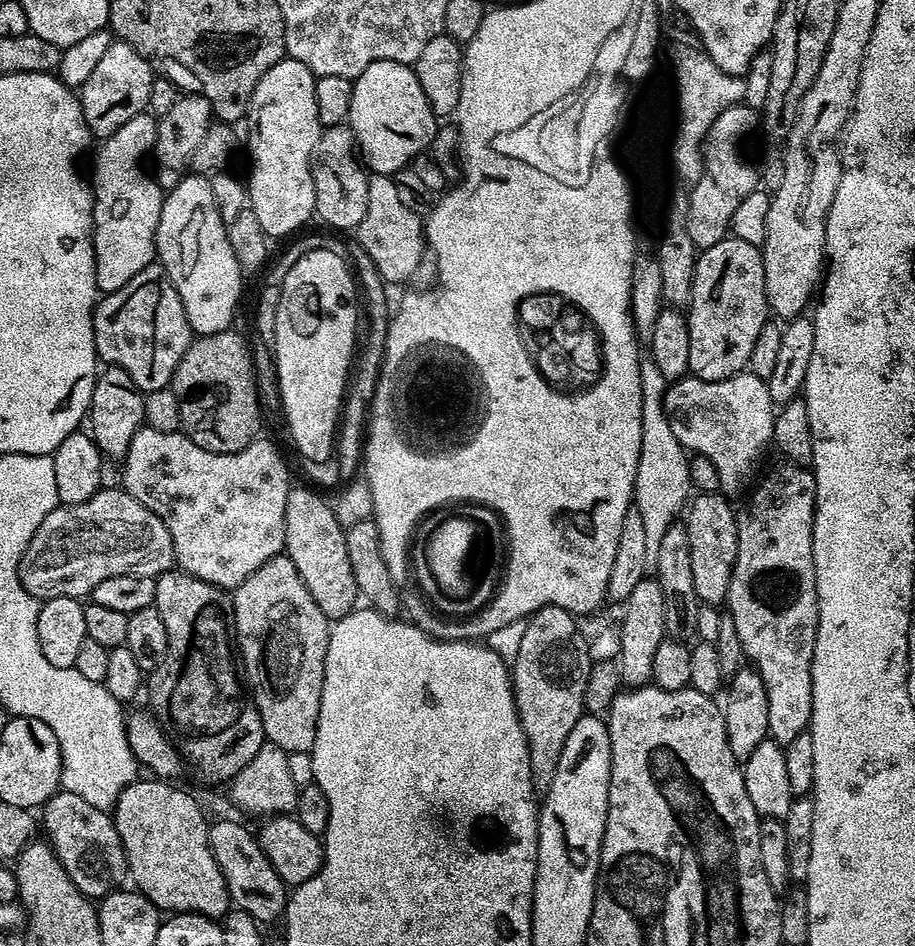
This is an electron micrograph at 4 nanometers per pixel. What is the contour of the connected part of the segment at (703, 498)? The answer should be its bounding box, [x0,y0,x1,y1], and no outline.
[686,494,737,606]

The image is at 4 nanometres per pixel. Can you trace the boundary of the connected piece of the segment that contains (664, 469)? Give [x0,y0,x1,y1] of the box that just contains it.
[634,362,689,566]

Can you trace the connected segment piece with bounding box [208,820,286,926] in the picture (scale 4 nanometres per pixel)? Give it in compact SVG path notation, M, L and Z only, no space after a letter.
M220 820L209 827L208 841L214 862L218 862L218 870L222 870L228 887L229 901L261 925L267 926L271 920L279 921L284 915L286 885L260 849L259 839L255 835L244 836L244 828L236 820Z

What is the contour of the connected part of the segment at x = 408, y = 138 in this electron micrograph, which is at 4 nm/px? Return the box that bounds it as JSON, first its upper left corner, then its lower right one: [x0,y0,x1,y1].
[347,62,438,176]

